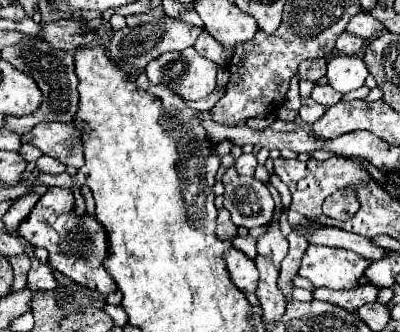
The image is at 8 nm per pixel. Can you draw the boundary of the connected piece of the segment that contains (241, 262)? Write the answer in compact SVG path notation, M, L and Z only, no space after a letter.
M233 247L225 253L225 261L227 261L227 269L231 273L231 281L235 283L235 287L241 289L245 295L255 293L257 279L259 279L255 263L247 255L241 255L241 251L237 251Z

